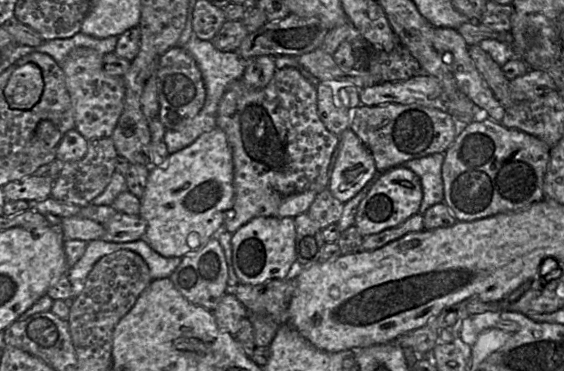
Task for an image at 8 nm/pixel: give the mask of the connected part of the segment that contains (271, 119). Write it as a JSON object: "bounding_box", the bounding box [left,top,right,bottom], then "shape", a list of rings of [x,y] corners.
{"bounding_box":[216,68,339,233],"shape":[[[276,68],[271,81],[262,89],[247,87],[242,78],[232,81],[219,102],[216,126],[227,136],[234,163],[234,201],[224,221],[228,232],[235,233],[253,218],[276,216],[280,204],[290,195],[309,190],[319,193],[328,187],[328,167],[339,145],[339,136],[330,132],[321,121],[317,88],[297,69]]]}

